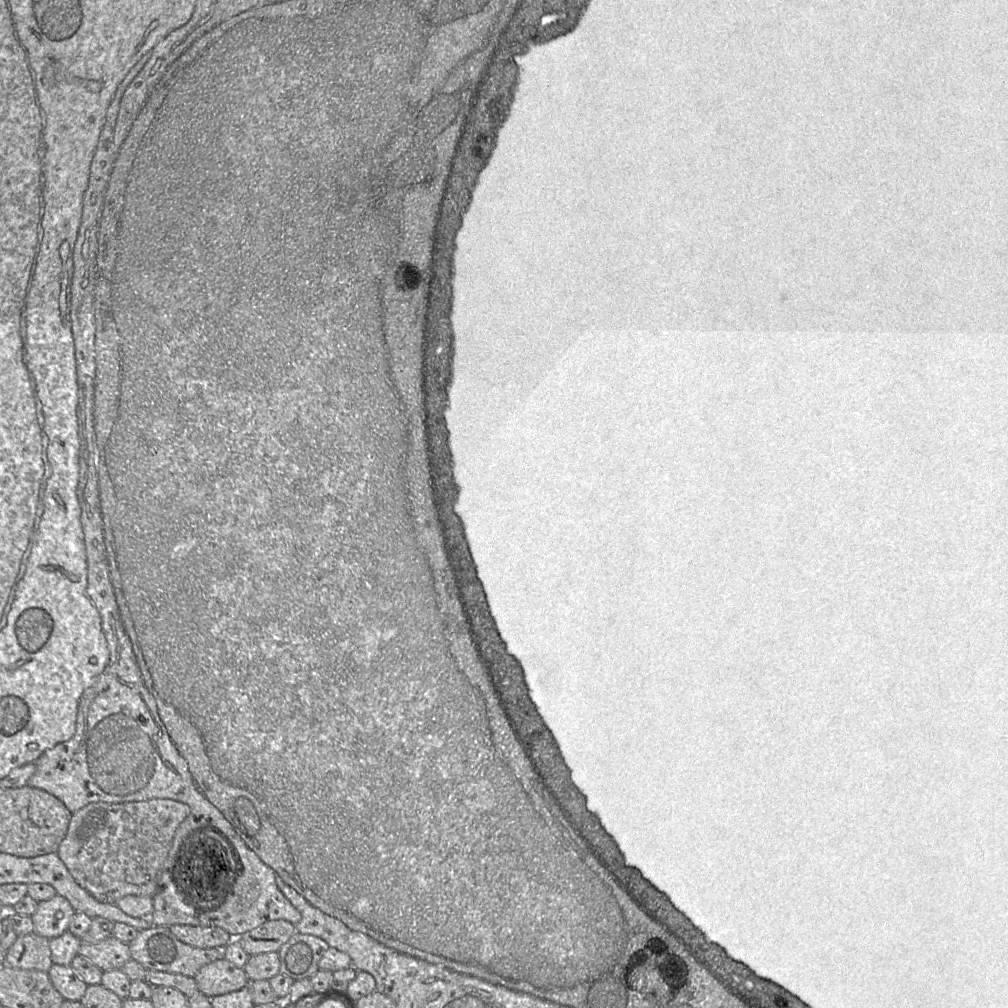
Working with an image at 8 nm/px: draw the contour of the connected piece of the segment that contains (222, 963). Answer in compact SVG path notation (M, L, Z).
M223 957L204 965L194 979L197 989L209 999L240 990L249 984L243 967L237 967Z

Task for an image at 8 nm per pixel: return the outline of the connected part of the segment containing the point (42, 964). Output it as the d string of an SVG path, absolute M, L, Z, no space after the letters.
M35 932L20 935L6 952L6 964L24 970L48 972L52 963L50 939Z

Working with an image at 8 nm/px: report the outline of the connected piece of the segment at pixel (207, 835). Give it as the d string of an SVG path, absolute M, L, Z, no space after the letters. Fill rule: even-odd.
M202 829L192 838L190 832L181 842L172 867L172 882L188 905L210 911L224 902L238 873L239 859L228 838L218 829Z

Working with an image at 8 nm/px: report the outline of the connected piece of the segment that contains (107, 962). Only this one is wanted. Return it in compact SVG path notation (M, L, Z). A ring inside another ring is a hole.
M113 936L98 943L81 943L79 955L84 956L101 971L121 969L131 959L129 945Z

